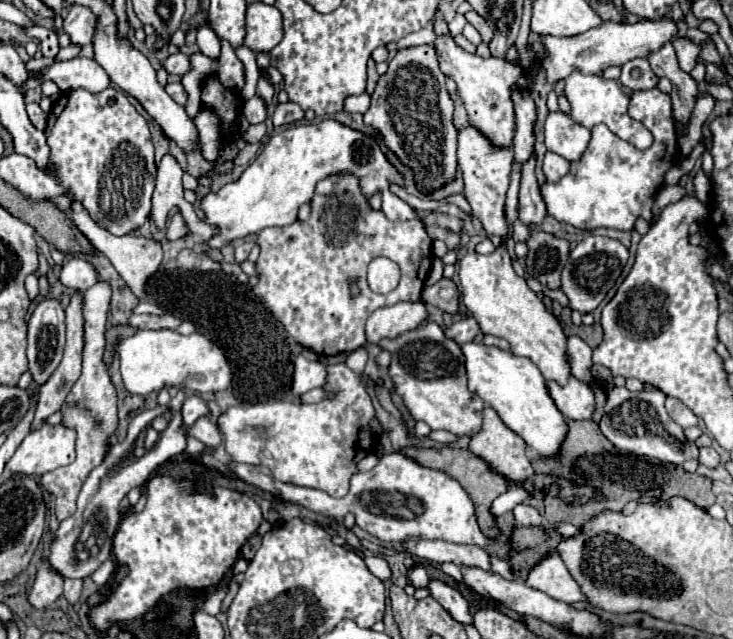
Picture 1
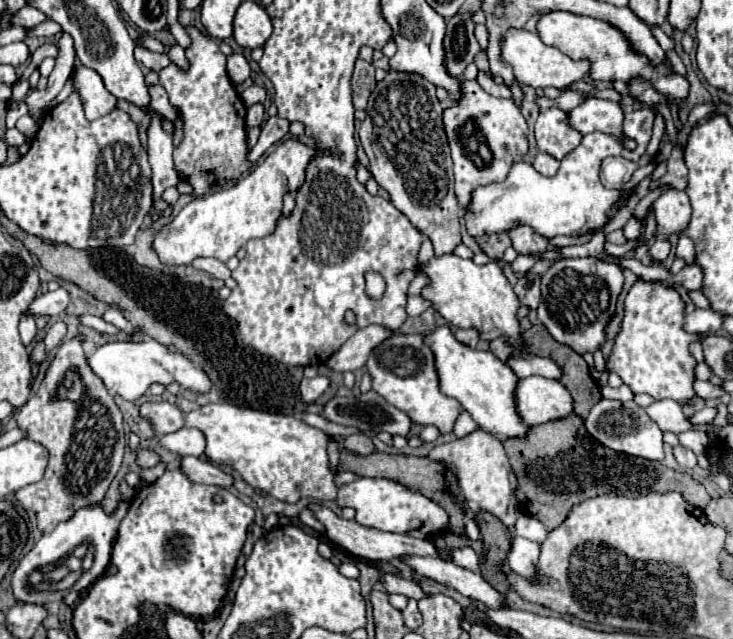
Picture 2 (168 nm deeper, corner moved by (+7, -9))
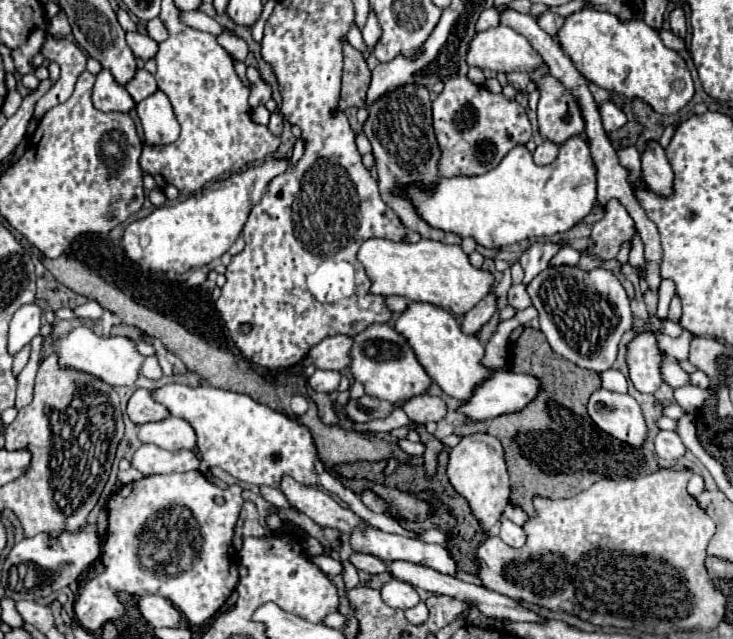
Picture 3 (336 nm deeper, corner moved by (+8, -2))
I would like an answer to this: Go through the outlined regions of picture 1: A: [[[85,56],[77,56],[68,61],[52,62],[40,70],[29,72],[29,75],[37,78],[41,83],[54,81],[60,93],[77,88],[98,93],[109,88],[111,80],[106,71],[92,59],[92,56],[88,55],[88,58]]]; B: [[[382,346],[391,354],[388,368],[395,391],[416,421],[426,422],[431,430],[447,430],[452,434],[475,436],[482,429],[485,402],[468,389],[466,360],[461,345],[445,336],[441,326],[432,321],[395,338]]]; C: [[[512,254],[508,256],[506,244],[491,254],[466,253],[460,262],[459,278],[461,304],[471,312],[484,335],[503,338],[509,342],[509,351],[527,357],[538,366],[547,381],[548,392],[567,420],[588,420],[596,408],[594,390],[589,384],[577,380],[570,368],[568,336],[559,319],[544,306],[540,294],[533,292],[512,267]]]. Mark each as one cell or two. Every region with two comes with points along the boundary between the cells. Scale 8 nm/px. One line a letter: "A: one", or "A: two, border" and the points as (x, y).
A: one
B: one
C: two, border (572, 375), (564, 385), (558, 384), (553, 380), (547, 381)

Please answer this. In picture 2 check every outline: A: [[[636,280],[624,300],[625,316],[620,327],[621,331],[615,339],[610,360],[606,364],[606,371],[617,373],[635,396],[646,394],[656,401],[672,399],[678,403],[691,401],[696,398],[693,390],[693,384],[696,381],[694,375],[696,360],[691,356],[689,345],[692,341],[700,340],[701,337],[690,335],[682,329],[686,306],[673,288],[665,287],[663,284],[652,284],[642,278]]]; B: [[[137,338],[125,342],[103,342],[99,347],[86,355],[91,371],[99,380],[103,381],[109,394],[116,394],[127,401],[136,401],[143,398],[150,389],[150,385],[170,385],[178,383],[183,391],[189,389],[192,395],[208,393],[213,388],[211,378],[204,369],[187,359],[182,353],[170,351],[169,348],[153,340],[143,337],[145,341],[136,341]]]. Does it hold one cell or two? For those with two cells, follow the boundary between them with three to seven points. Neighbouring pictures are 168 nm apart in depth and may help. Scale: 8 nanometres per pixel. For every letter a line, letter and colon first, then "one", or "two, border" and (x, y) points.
A: one
B: one

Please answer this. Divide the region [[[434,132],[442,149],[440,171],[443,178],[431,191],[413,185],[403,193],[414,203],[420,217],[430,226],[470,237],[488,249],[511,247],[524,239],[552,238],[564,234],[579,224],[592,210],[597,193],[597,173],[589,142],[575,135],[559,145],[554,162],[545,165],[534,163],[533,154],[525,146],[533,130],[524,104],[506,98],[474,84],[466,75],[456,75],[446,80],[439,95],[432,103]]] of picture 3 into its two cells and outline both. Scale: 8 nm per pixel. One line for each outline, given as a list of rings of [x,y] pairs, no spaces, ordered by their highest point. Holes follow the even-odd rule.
[[[456,75],[446,80],[439,95],[432,103],[434,132],[442,149],[440,171],[442,177],[481,176],[496,168],[504,156],[515,146],[525,145],[531,139],[533,130],[528,120],[524,104],[516,99],[506,98],[504,93],[495,93],[483,86],[474,84],[466,75]]]
[[[575,135],[559,145],[558,155],[550,164],[534,163],[529,148],[519,145],[496,168],[481,176],[443,177],[431,191],[413,185],[403,193],[433,228],[474,238],[488,249],[502,250],[527,238],[552,238],[578,225],[594,206],[597,173],[589,142]]]

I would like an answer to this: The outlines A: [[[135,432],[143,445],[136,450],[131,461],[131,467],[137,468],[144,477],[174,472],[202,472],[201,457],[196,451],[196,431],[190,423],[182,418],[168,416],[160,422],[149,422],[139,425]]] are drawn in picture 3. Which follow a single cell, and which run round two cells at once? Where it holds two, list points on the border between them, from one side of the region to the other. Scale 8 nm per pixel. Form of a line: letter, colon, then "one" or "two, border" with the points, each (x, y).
A: two, border (143, 444), (148, 442), (154, 443), (170, 450), (183, 448), (195, 450)

